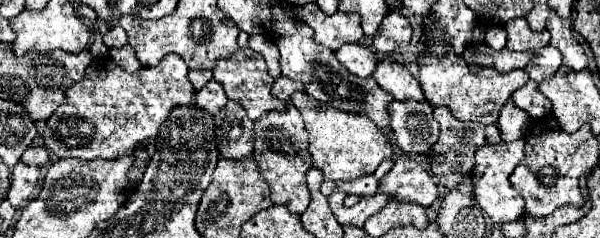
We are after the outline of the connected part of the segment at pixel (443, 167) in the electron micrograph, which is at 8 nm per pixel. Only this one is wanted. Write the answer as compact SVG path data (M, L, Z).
M435 108L433 118L437 118L441 126L439 140L433 144L433 150L429 154L429 166L433 176L439 180L445 188L459 188L463 178L469 174L469 170L475 164L475 150L485 144L495 144L501 140L499 130L495 124L477 124L477 122L459 122L447 108Z

